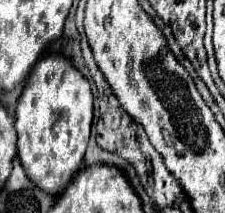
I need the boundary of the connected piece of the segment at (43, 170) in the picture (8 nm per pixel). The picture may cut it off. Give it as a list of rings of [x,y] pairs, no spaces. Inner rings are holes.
[[[44,56],[40,58],[24,86],[24,92],[18,100],[16,108],[16,132],[18,132],[18,158],[28,174],[28,178],[48,194],[60,194],[66,184],[72,180],[72,176],[80,170],[84,162],[84,152],[90,138],[90,126],[92,126],[92,88],[90,82],[74,68],[74,64],[60,56]]]

